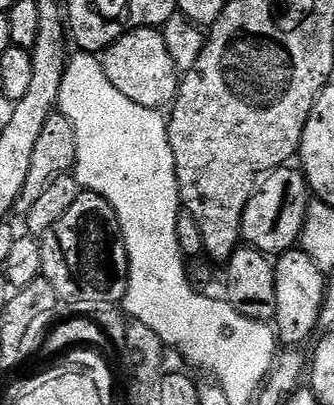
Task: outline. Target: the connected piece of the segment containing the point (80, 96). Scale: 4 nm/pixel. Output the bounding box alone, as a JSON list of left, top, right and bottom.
[56,52,241,372]

